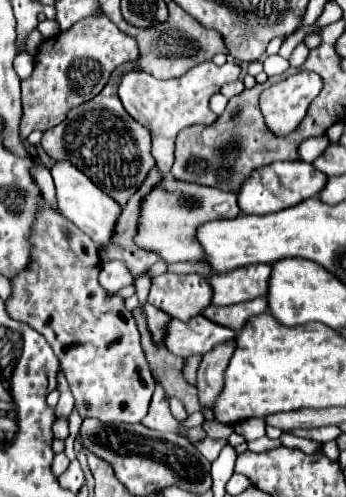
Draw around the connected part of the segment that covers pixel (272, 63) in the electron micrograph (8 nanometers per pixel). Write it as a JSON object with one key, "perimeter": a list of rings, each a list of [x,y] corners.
{"perimeter":[[[279,55],[268,56],[263,62],[263,71],[268,75],[268,77],[282,74],[289,67],[289,62]]]}

